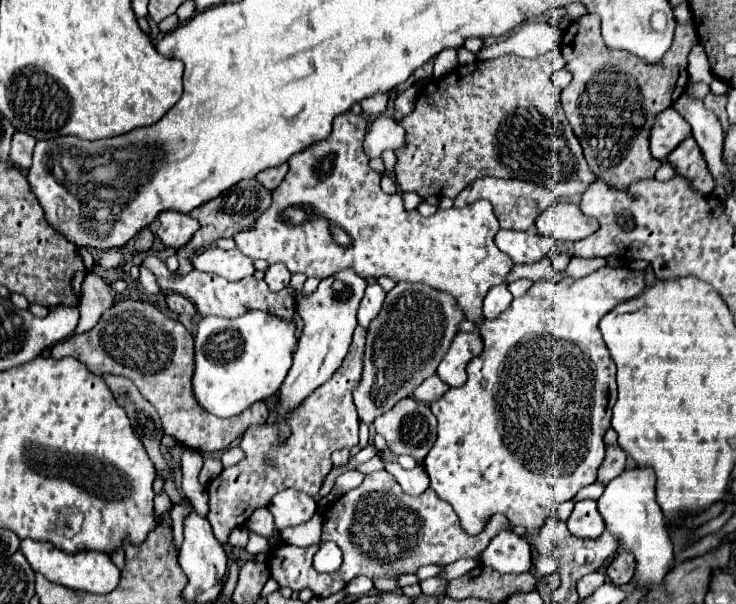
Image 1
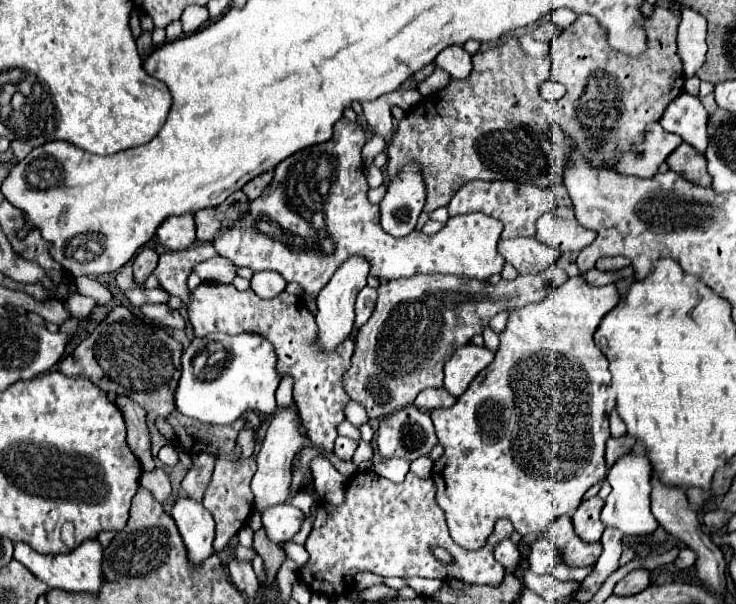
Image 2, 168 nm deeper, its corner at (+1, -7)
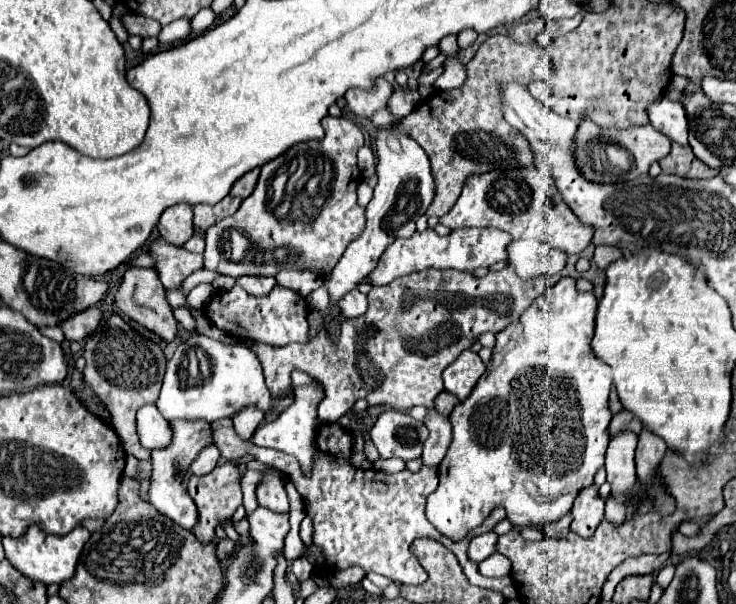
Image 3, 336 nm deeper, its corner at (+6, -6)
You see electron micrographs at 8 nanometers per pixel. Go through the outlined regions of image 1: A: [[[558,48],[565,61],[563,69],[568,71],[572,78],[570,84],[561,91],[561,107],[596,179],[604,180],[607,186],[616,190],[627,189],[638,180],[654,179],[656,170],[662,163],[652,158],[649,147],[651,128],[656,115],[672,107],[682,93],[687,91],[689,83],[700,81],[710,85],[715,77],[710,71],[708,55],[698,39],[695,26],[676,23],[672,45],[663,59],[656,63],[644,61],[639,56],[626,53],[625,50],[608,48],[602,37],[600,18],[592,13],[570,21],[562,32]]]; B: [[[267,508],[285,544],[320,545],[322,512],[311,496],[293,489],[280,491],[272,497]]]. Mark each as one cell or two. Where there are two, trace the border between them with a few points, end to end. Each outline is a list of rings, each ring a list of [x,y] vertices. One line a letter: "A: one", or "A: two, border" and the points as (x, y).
A: two, border (698, 40), (689, 50), (686, 58), (686, 71), (689, 82)
B: two, border (318, 510), (307, 521), (286, 527), (279, 532)

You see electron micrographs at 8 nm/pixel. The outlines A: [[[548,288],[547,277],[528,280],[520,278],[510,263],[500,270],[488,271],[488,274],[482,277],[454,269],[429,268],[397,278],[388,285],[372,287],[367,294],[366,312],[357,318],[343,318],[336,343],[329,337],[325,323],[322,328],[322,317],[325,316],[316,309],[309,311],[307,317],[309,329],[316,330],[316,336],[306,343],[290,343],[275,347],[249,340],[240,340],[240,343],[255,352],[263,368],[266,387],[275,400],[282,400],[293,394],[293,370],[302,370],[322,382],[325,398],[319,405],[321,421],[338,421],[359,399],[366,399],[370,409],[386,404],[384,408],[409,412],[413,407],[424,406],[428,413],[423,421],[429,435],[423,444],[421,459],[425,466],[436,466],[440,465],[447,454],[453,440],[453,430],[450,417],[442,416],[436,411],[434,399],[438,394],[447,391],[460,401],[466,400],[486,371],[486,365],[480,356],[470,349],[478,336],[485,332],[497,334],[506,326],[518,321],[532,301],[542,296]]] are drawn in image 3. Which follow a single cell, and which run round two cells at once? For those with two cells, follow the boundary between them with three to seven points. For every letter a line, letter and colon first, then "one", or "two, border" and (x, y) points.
A: two, border (469, 349), (466, 349), (443, 371), (442, 382), (445, 390)

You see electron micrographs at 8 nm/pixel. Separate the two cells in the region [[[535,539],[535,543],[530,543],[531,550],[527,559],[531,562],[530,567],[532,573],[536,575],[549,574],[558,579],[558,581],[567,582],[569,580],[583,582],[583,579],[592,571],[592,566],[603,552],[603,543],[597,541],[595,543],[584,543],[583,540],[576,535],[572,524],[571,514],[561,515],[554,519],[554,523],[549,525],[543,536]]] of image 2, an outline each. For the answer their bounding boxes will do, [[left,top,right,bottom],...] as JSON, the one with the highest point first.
[[543,514,603,568],[527,536,592,582]]

